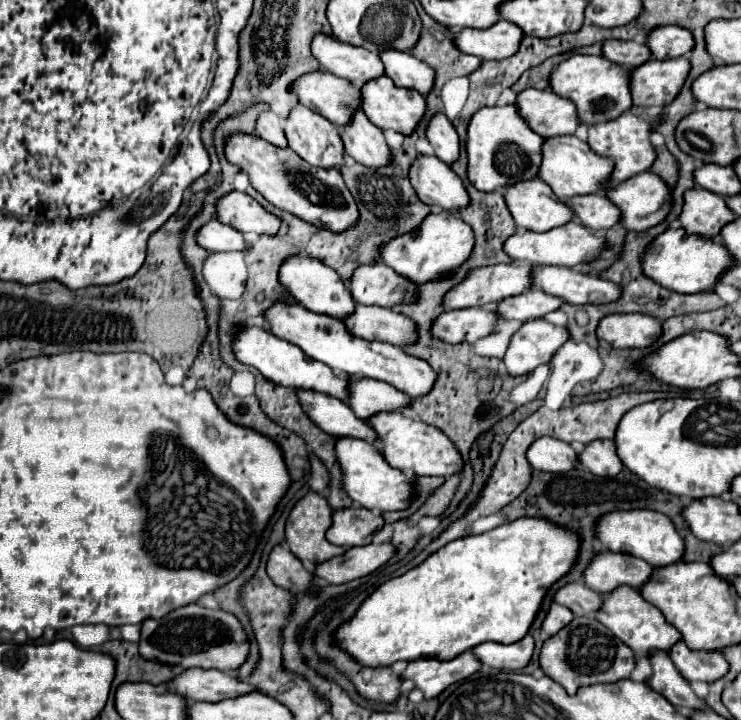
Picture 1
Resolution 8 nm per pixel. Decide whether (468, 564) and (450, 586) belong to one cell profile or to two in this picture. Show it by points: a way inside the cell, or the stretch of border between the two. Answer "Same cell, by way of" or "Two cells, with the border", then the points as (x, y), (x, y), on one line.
Same cell, by way of (462, 577)

